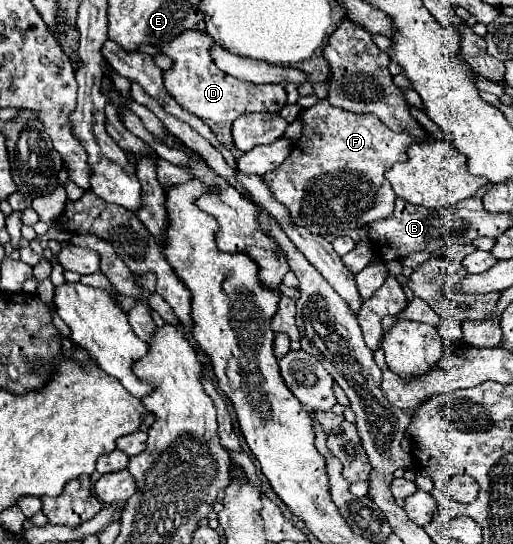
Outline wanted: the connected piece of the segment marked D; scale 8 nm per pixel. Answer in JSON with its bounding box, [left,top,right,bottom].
[161,30,287,124]

